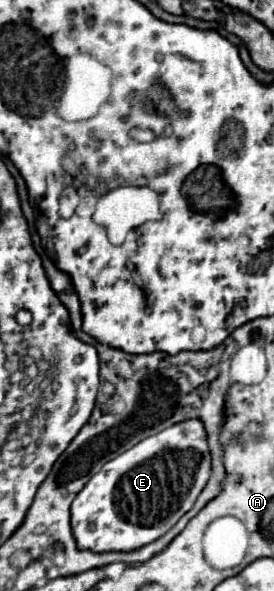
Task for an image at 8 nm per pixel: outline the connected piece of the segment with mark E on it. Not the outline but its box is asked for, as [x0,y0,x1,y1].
[71,419,211,551]

